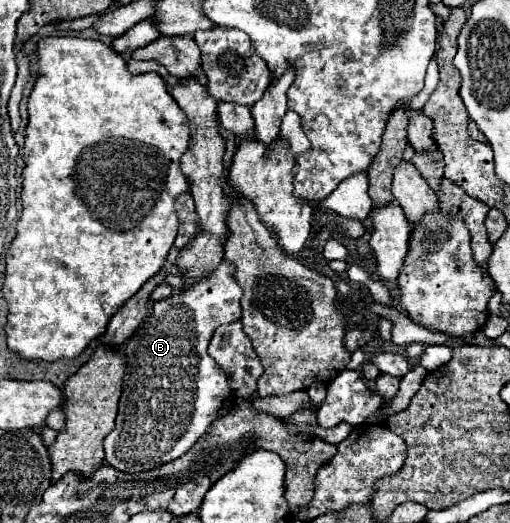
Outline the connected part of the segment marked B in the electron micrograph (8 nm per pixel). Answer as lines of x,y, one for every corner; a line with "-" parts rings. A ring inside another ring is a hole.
223,260
223,262
217,266
217,270
213,270
213,272
209,274
209,278
203,278
203,280
193,282
191,288
187,288
187,290
179,290
179,296
175,296
175,292
173,292
169,298
155,302
151,316
147,316
147,318
143,320
143,324
135,330
135,334
125,342
123,352
125,352
125,368
127,368
127,372
125,372
125,376
123,376
123,392
121,392
121,400
119,400
117,424
115,424
113,432
105,438
105,464
113,466
115,470
121,470
121,472
147,472
147,470
153,470
153,468
157,468
157,466
163,466
163,464
167,464
167,462
179,458
181,454
185,454
185,452
207,432
207,428
213,424
213,420
225,416
225,414
229,412
229,408
234,407
235,395
231,386
229,386
229,382
227,382
227,374
225,374
225,372
211,360
211,356
207,354
207,346
209,346
209,340
211,340
215,328
221,326
221,324
229,324
229,322
235,322
235,320
241,318
241,304
239,304
239,300
241,300
241,286
239,286
237,280
233,278
233,272
235,272
235,266
233,266
231,262

